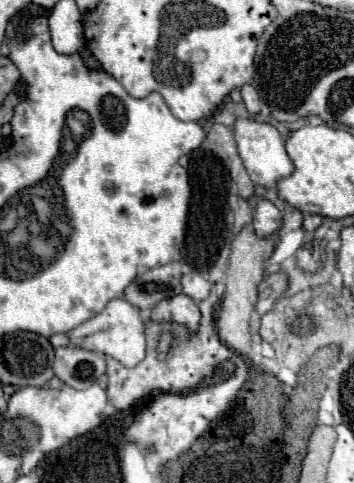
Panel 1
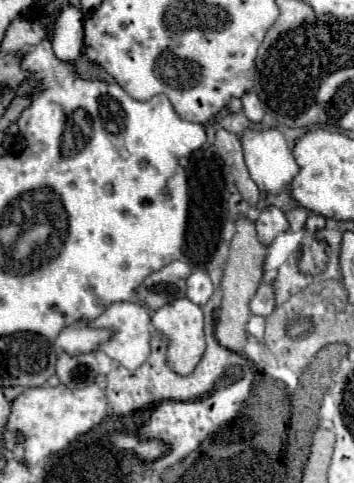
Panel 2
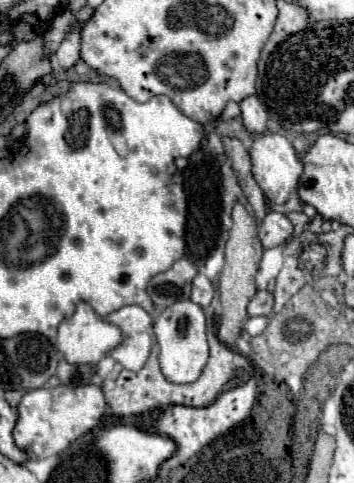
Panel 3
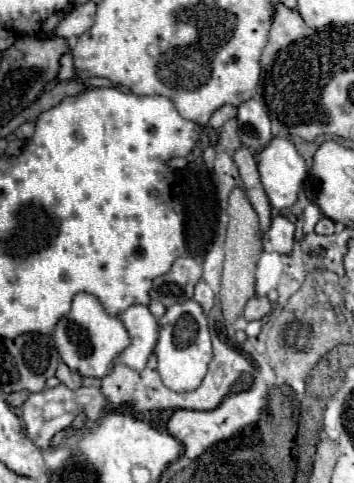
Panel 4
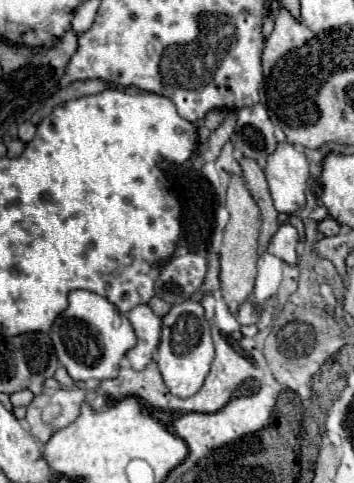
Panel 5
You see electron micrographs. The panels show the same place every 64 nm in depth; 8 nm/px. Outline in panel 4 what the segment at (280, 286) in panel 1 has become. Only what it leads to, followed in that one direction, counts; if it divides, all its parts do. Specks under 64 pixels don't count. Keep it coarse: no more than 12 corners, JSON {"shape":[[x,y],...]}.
{"shape":[[254,296],[244,308],[246,320],[264,318],[272,310],[266,296]]}

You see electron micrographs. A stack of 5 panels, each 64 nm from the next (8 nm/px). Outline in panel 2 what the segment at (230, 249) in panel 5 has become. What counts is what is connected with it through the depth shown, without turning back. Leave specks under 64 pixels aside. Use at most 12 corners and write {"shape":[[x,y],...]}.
{"shape":[[236,222],[222,276],[218,342],[244,352],[268,246]]}

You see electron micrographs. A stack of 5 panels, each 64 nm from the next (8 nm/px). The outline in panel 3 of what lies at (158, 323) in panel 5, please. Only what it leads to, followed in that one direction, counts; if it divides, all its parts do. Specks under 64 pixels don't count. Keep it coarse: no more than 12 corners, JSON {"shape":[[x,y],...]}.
{"shape":[[124,306],[104,320],[124,332],[110,356],[140,370],[154,342],[152,316]]}

